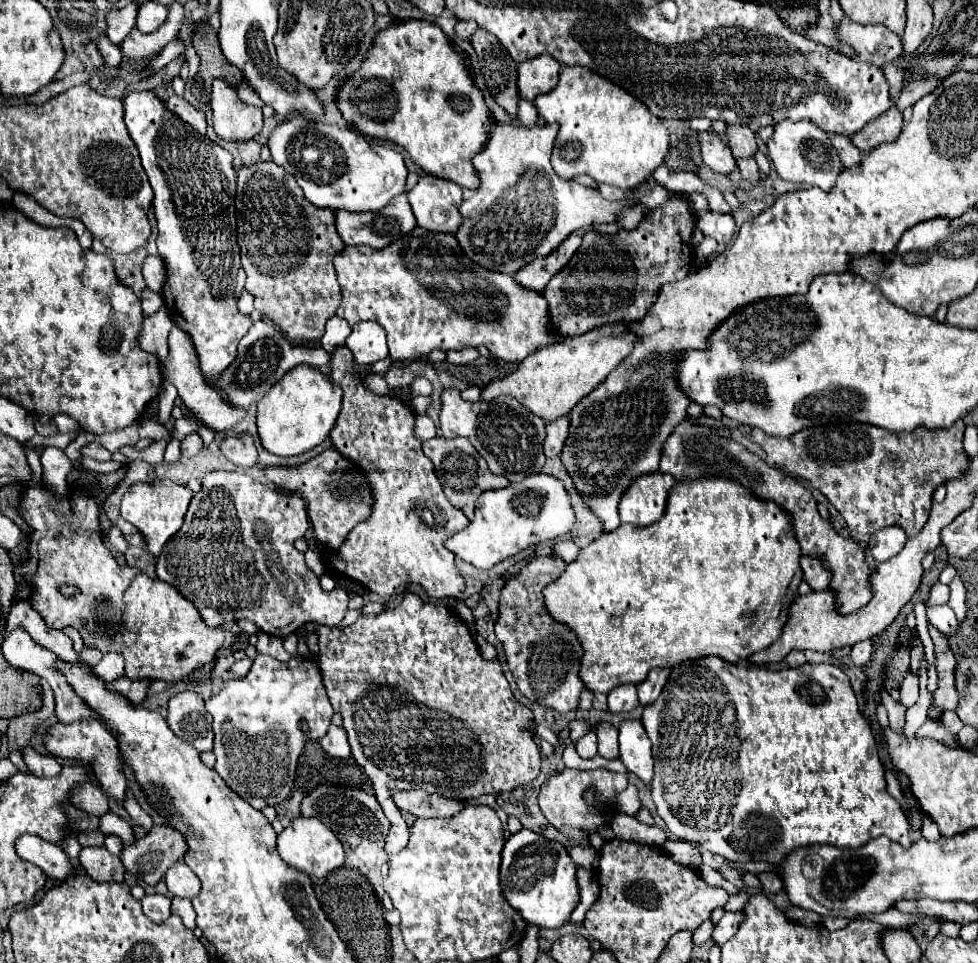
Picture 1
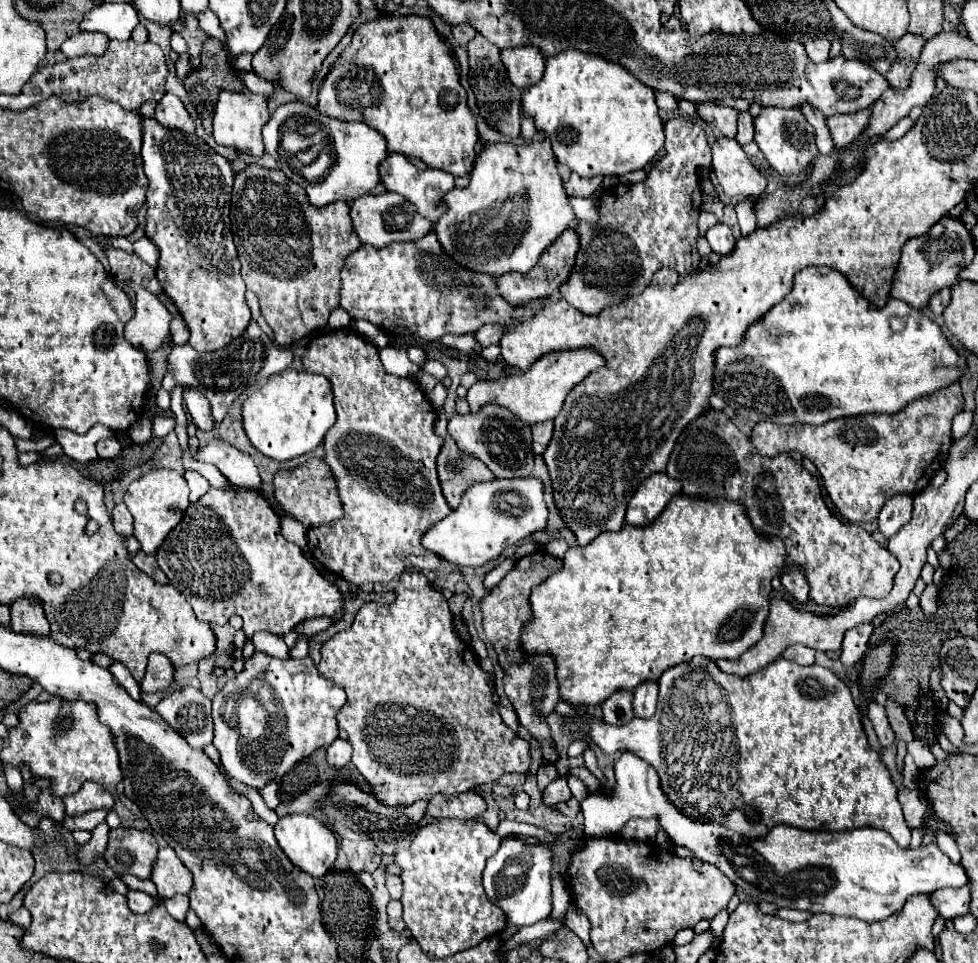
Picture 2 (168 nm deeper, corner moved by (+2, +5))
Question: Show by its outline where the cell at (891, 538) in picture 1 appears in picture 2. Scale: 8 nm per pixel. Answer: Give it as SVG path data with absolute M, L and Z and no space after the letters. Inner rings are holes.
M899 493L885 501L881 513L879 513L879 529L885 537L891 537L901 529L901 525L909 523L913 511L913 495L911 493Z

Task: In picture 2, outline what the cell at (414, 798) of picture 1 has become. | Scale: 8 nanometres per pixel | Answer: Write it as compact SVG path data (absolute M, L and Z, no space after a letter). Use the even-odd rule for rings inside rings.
M475 791L461 793L461 795L437 795L429 799L427 813L437 819L459 819L459 821L469 821L479 817L487 809L487 803L483 797Z

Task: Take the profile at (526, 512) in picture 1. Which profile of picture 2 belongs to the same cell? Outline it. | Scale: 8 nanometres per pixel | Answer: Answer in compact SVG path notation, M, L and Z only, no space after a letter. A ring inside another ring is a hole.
M535 477L525 479L493 479L487 483L471 485L463 495L457 509L445 519L437 521L421 539L423 547L437 553L453 565L479 567L499 557L507 547L523 537L545 529L547 507L543 501L543 483Z

